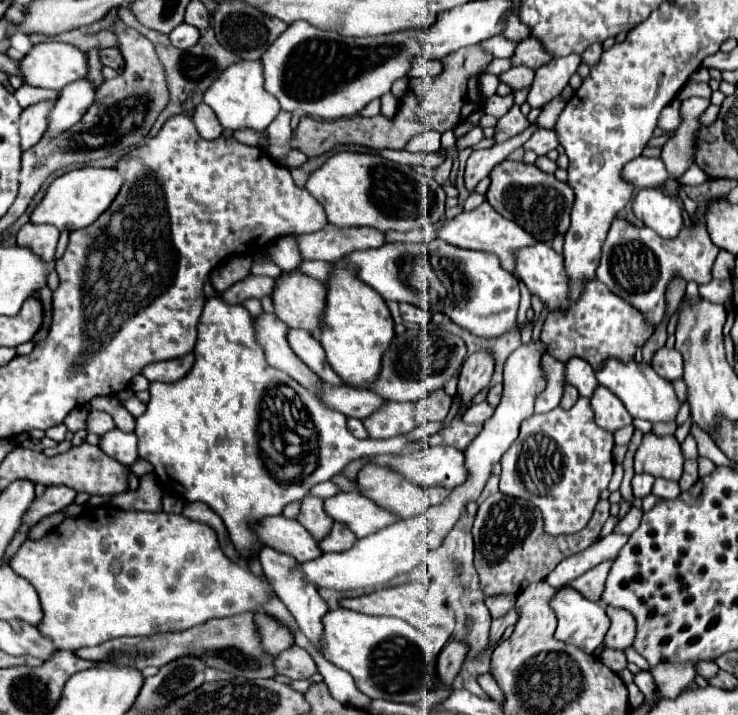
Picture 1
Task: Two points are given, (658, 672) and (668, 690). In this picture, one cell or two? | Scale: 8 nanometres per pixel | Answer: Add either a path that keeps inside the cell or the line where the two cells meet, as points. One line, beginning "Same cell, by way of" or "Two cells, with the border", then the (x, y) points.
Same cell, by way of (670, 679)

